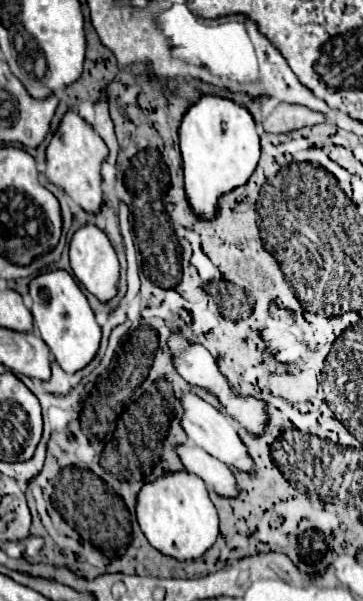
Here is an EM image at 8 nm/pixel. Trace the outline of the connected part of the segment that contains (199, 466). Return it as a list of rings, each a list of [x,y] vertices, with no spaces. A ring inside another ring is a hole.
[[[192,444],[178,446],[178,456],[188,472],[192,472],[204,480],[208,490],[214,490],[222,498],[238,496],[240,488],[238,488],[236,476],[234,476],[234,472],[230,472],[230,468],[224,462],[208,456],[208,452],[204,452],[202,448],[196,448]]]

